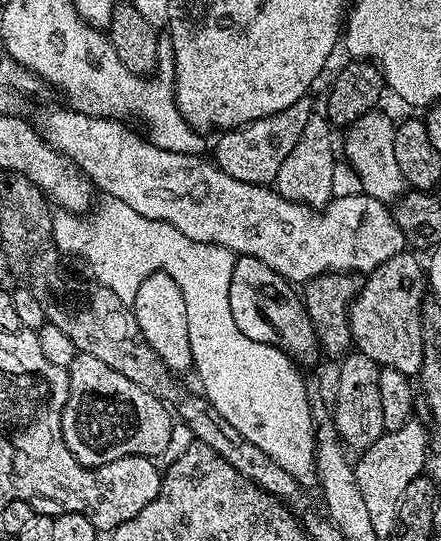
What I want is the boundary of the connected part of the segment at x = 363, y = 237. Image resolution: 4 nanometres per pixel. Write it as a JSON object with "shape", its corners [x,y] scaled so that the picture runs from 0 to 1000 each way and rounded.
{"shape":[[[138,196],[141,200],[122,200],[113,207],[113,216],[91,231],[91,250],[104,264],[113,266],[136,285],[152,288],[163,299],[172,299],[172,307],[186,312],[186,320],[200,327],[204,338],[213,342],[224,357],[236,357],[252,370],[270,370],[281,373],[281,381],[299,381],[299,388],[308,388],[308,396],[327,396],[327,403],[345,403],[363,410],[381,410],[390,418],[399,418],[399,425],[408,425],[408,433],[417,433],[426,440],[435,440],[444,447],[463,447],[465,451],[497,451],[508,455],[519,466],[528,466],[540,473],[569,473],[571,477],[590,477],[590,484],[599,484],[599,492],[608,492],[626,506],[635,506],[660,527],[683,529],[694,519],[735,506],[737,503],[773,503],[778,506],[837,506],[855,499],[864,488],[880,484],[880,477],[889,477],[900,466],[914,464],[923,457],[923,440],[912,421],[893,409],[893,394],[868,372],[844,366],[834,360],[791,362],[789,366],[771,366],[769,370],[751,368],[748,375],[728,388],[696,384],[692,377],[673,377],[653,366],[644,366],[619,346],[596,344],[592,340],[565,340],[562,336],[544,336],[535,329],[526,329],[517,322],[508,322],[485,301],[483,294],[469,292],[465,287],[451,285],[399,285],[381,270],[367,274],[358,266],[338,266],[331,259],[320,259],[308,246],[277,231],[279,224],[268,218],[252,218],[247,213],[209,214],[202,207],[172,207],[156,196]]]}

